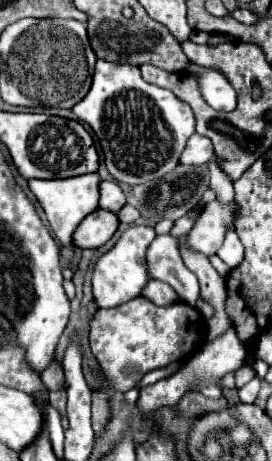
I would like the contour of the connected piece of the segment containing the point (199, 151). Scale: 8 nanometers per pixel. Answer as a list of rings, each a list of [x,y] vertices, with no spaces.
[[[191,135],[185,151],[181,153],[181,165],[205,165],[213,157],[213,145],[203,135]]]

